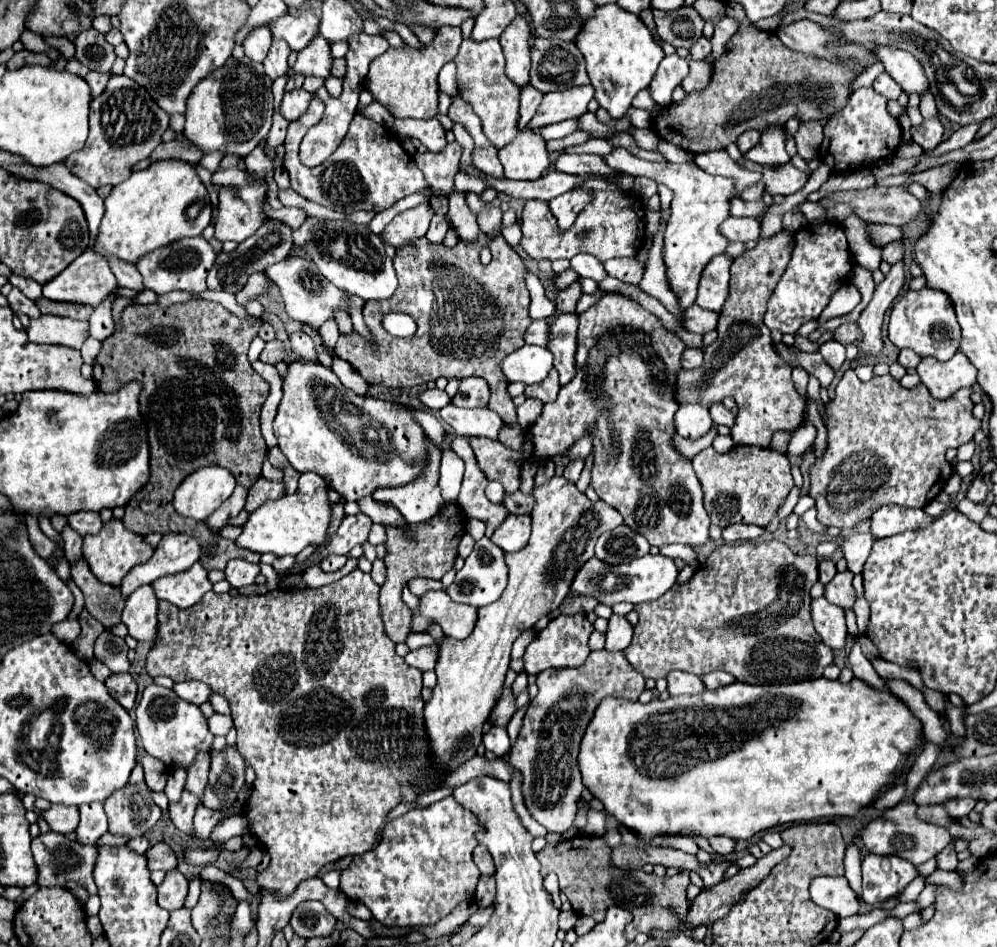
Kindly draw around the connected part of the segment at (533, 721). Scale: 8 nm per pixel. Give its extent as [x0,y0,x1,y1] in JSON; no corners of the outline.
[511,649,645,833]

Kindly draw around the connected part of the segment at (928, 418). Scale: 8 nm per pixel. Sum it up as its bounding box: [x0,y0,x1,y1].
[809,369,981,529]

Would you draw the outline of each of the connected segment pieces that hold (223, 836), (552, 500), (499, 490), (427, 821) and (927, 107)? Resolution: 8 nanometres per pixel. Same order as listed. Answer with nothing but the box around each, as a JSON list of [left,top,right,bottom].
[[211,815,245,843],[425,475,623,771],[485,481,505,503],[341,795,481,927],[919,89,937,119]]

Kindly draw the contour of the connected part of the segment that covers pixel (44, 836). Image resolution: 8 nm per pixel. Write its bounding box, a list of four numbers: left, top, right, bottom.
[31,833,97,893]

